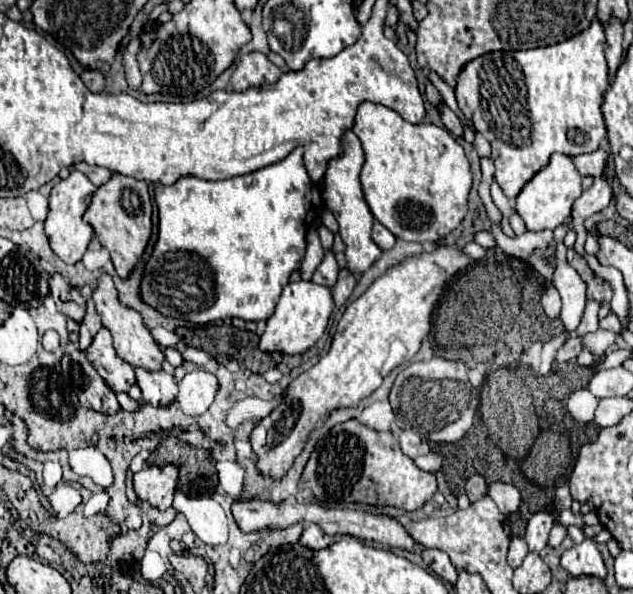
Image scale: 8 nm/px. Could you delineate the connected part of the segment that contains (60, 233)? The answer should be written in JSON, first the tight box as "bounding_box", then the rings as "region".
{"bounding_box":[45,171,97,265],"region":[[[71,171],[71,175],[67,179],[59,181],[49,193],[49,213],[45,219],[45,235],[49,239],[53,253],[67,265],[77,263],[83,257],[83,253],[93,237],[93,227],[83,223],[81,217],[83,217],[85,209],[89,207],[89,199],[95,189],[97,187],[93,183],[89,183],[87,175],[83,175],[79,171]]]}

